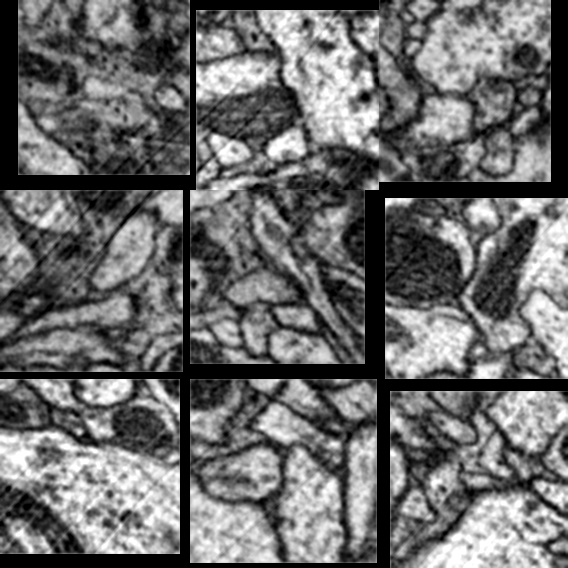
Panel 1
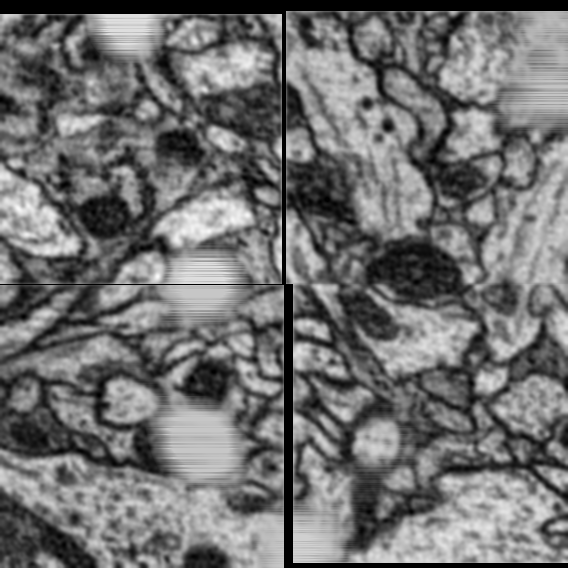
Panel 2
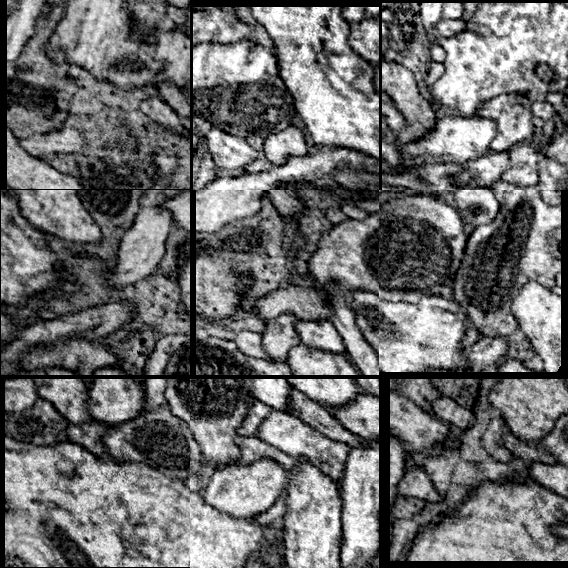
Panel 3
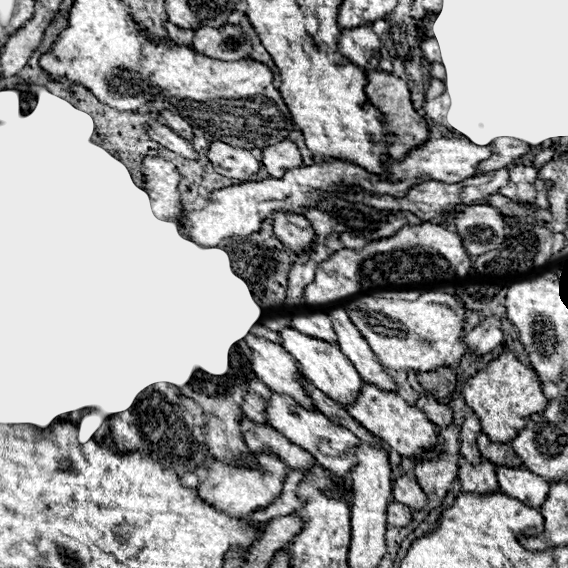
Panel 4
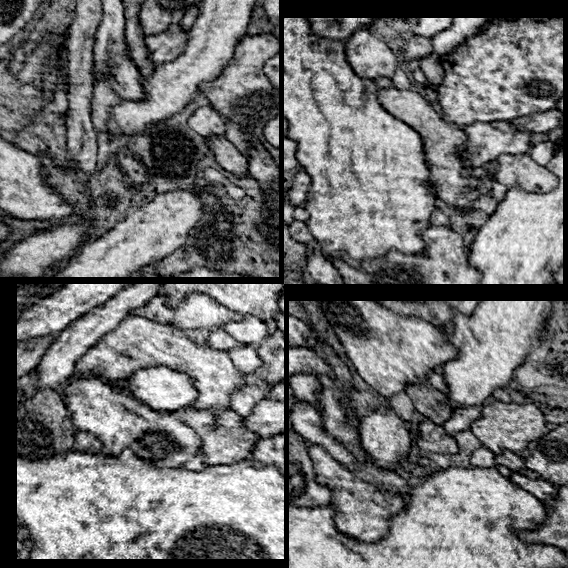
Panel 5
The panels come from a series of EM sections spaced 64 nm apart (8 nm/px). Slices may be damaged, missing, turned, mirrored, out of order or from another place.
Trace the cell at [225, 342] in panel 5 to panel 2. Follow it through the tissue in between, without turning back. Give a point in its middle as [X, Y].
[182, 350]

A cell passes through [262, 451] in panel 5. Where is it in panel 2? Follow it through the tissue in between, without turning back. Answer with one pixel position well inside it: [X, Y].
[270, 468]

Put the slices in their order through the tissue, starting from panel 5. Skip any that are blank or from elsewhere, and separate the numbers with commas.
5, 2, 1, 3, 4

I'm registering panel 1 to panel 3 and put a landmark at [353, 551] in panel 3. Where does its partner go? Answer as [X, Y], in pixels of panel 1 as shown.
[353, 550]

